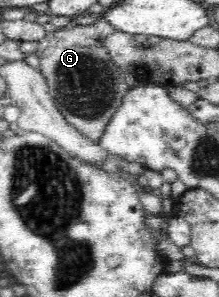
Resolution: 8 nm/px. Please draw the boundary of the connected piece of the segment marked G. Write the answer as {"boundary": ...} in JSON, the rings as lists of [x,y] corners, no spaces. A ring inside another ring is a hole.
{"boundary":[[[100,16],[91,25],[69,23],[53,33],[47,33],[39,41],[35,52],[40,60],[40,72],[47,80],[59,112],[79,133],[96,143],[110,116],[121,105],[123,95],[131,87],[130,81],[114,65],[104,45],[105,39],[114,32],[115,29]]]}

